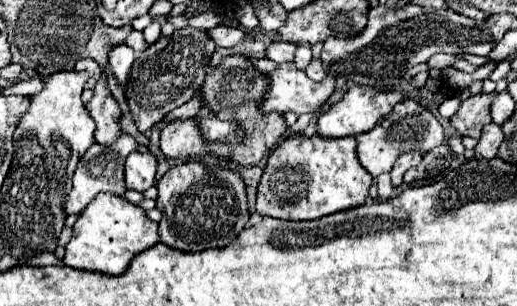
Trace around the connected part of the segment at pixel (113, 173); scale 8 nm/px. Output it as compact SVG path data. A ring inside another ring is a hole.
M121 135L117 139L117 143L113 143L111 147L105 147L105 145L91 145L85 155L79 159L77 163L77 169L75 169L75 175L73 175L73 189L71 193L67 195L67 201L65 201L65 213L67 215L73 215L73 213L81 213L81 209L85 209L89 205L89 201L97 195L97 193L113 193L113 195L123 195L125 193L125 181L123 181L123 163L125 163L125 157L135 151L137 147L137 141L131 137L131 135Z

